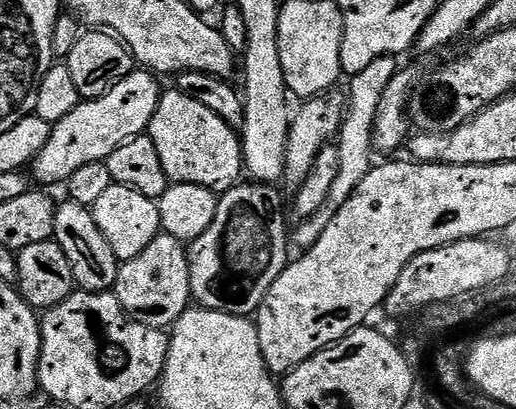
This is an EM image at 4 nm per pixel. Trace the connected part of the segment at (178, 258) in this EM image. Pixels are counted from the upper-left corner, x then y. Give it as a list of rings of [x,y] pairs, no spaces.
[[[160,232],[158,237],[137,255],[137,259],[122,262],[115,280],[114,295],[133,319],[154,329],[174,326],[179,316],[192,304],[189,279],[189,249],[173,235]]]

